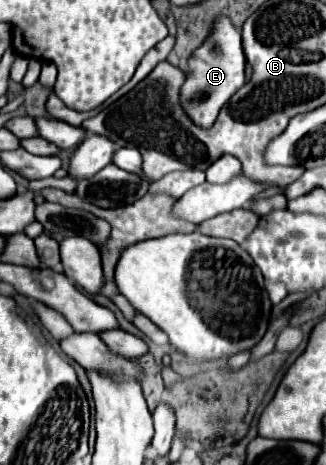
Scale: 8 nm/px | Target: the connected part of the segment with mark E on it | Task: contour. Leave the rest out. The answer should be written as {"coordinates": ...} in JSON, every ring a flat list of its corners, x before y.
{"coordinates":[[218,16,214,20,210,36,188,58,186,82,182,84,180,90,180,104,188,114,188,118,200,128,210,128,216,122,220,108,246,82,244,70,246,70,246,58,242,52,240,30,232,24,228,16]]}

